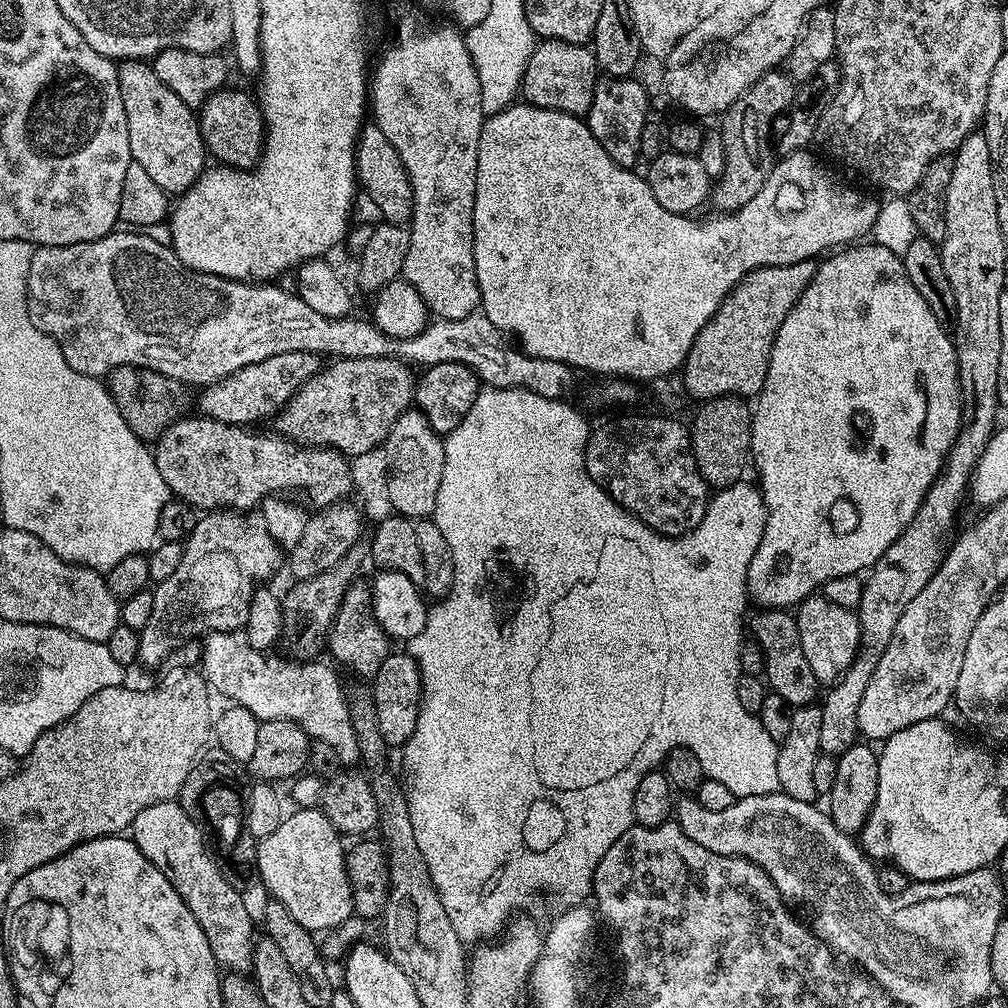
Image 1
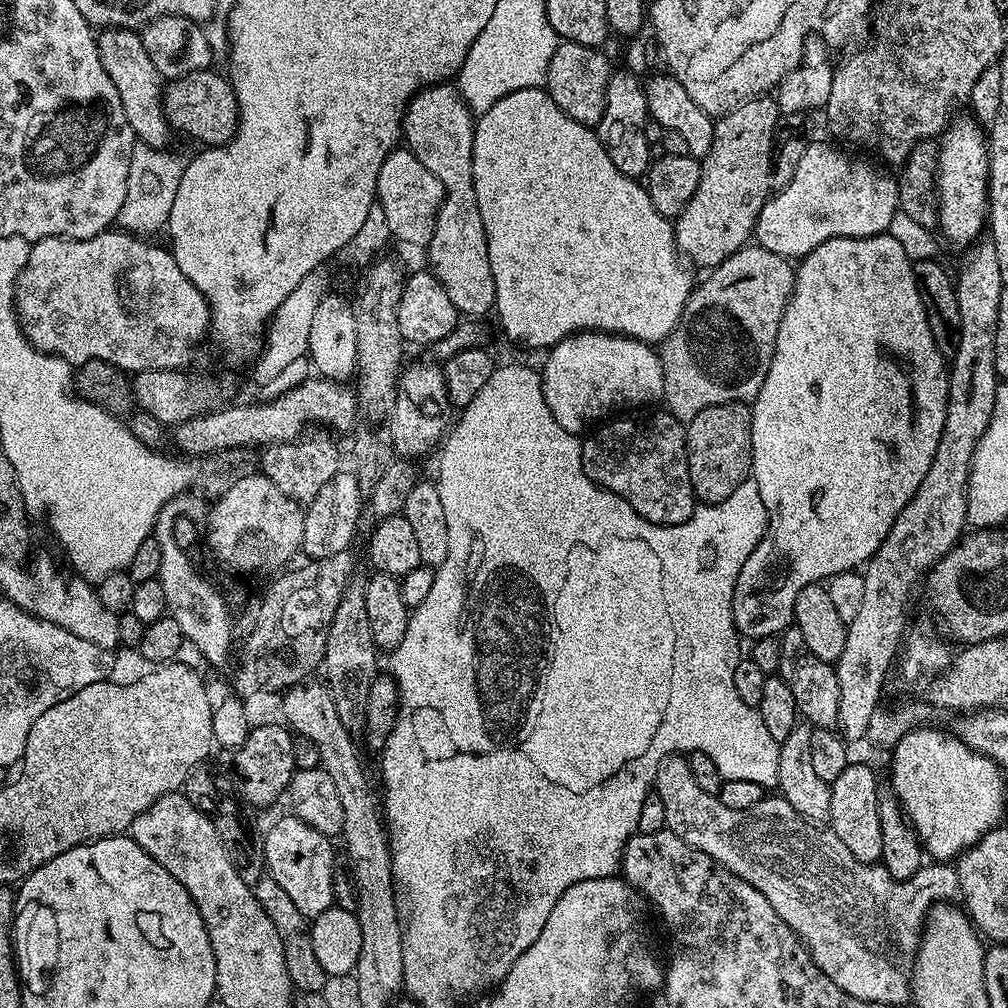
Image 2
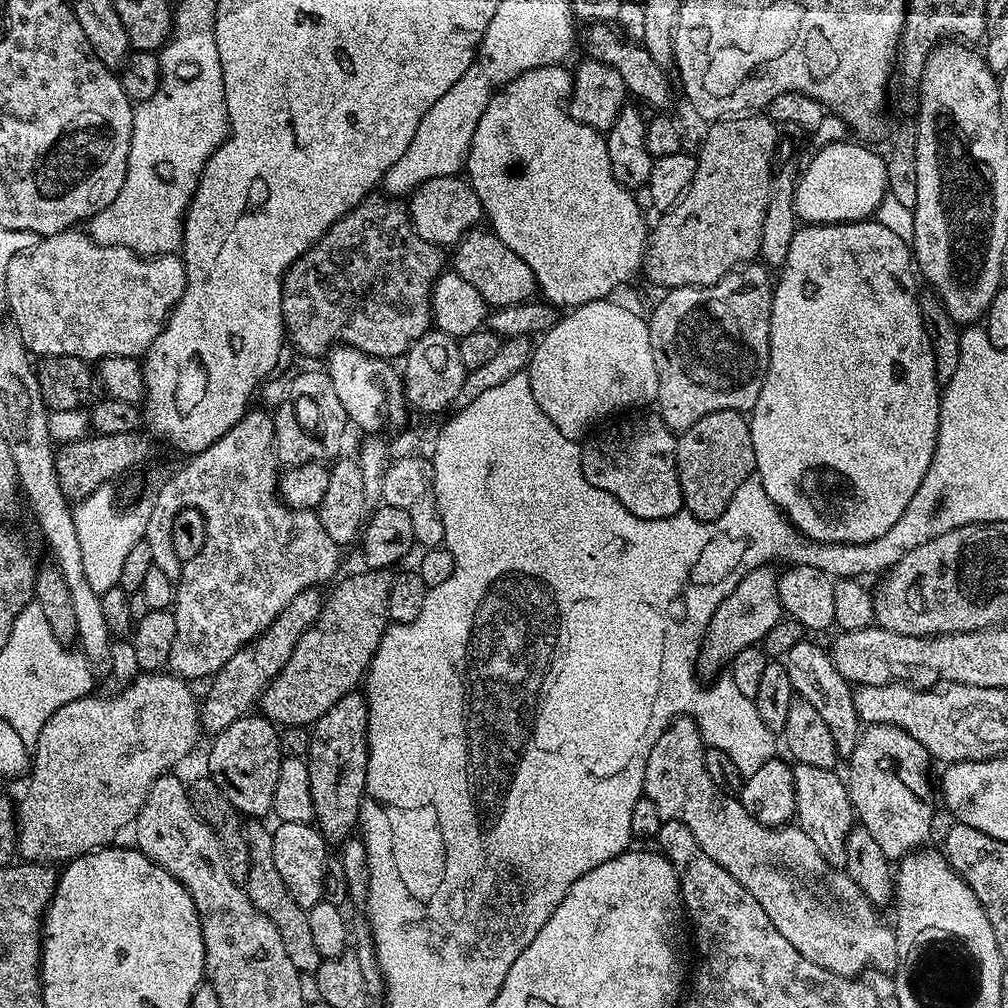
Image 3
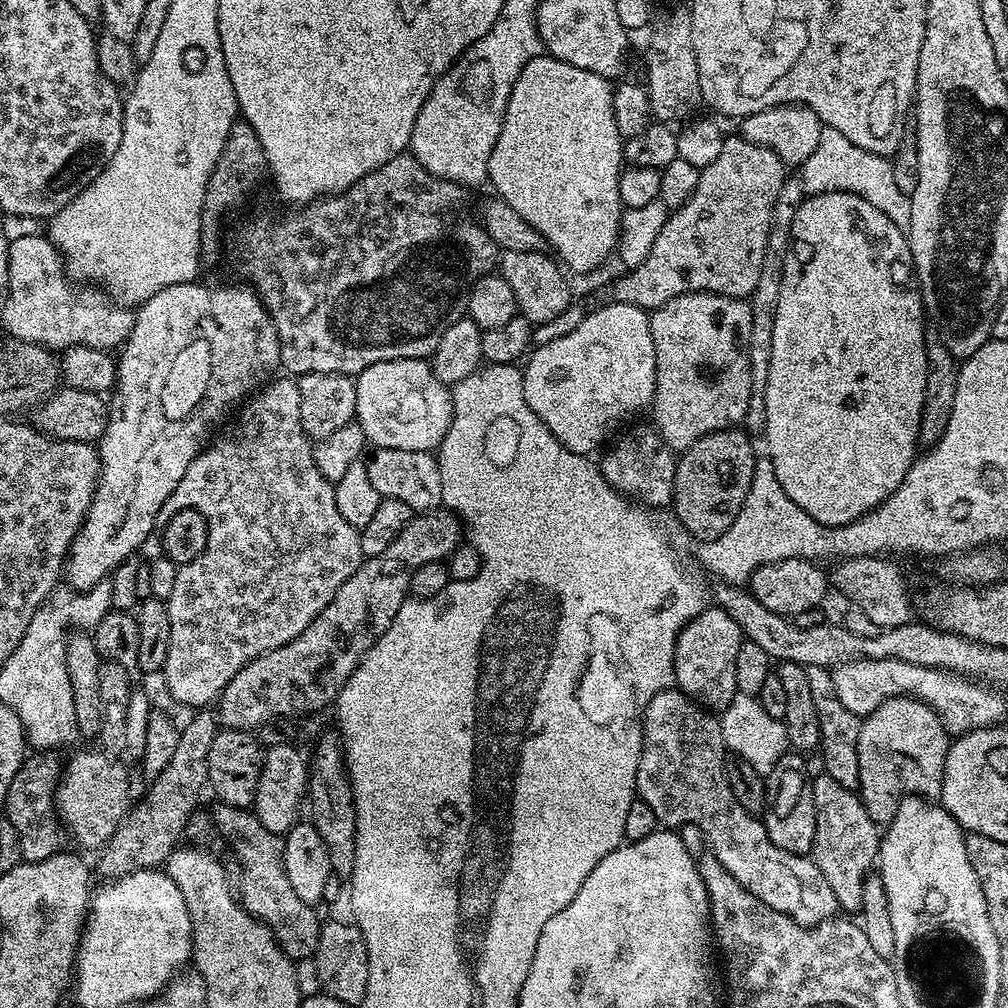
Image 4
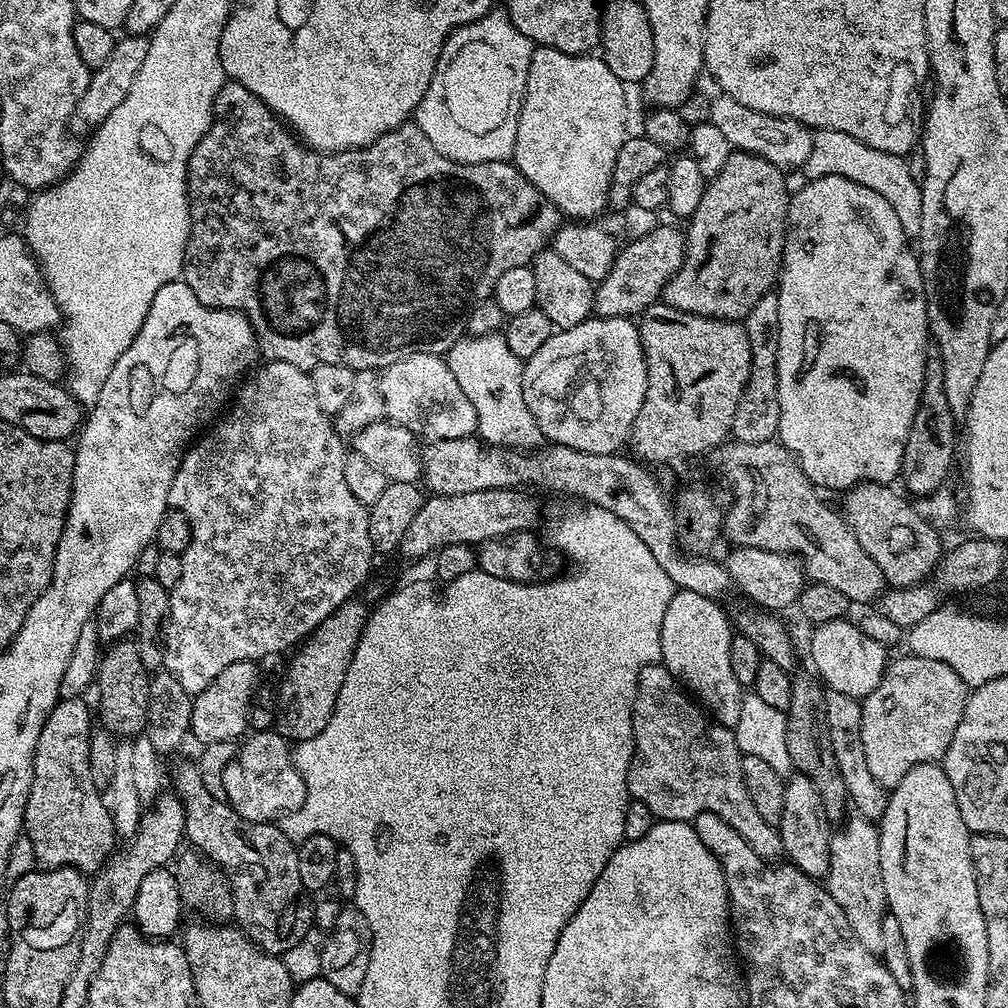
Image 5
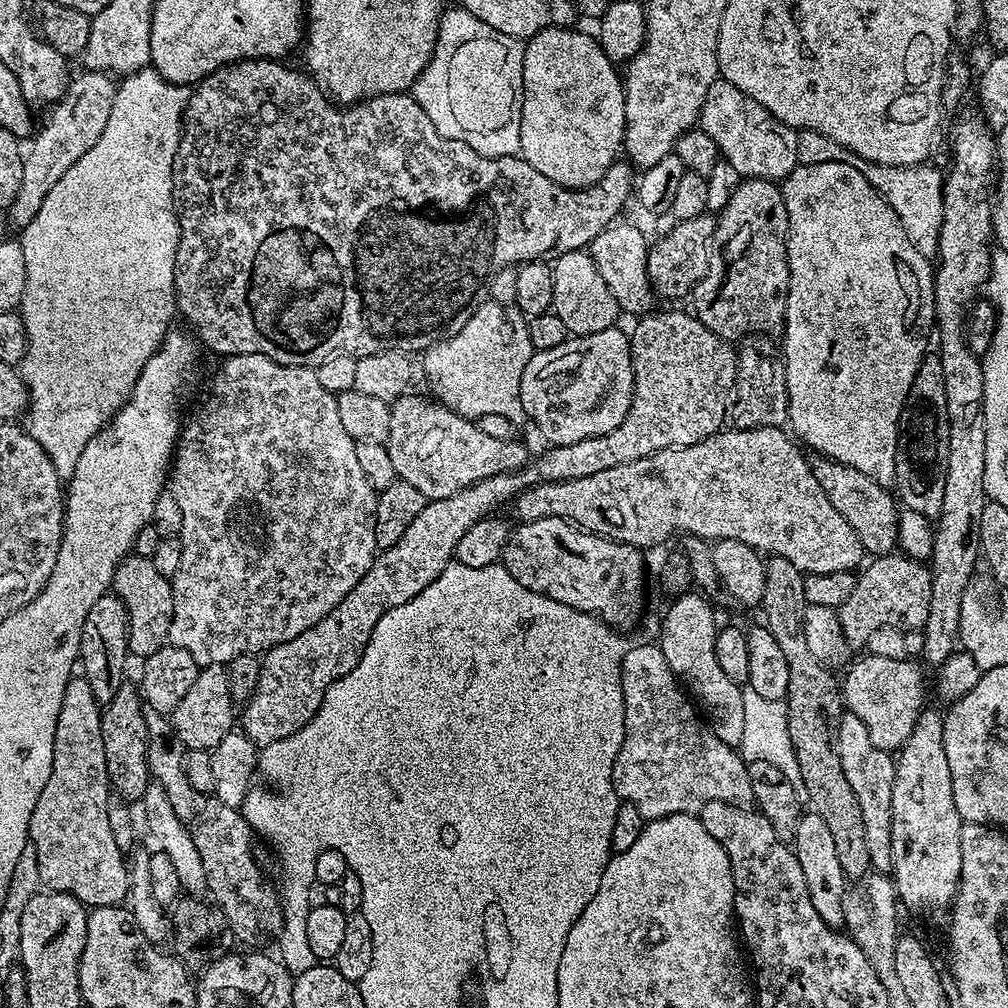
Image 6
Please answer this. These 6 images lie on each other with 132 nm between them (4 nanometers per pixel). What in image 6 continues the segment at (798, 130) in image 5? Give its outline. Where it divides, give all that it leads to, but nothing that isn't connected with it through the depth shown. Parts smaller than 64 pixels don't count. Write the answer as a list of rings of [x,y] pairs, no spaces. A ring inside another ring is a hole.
[[[718,78],[710,86],[698,124],[714,138],[722,159],[734,166],[741,178],[782,182],[798,164],[797,129],[774,118],[766,106],[754,102],[750,94],[742,94],[726,79]]]

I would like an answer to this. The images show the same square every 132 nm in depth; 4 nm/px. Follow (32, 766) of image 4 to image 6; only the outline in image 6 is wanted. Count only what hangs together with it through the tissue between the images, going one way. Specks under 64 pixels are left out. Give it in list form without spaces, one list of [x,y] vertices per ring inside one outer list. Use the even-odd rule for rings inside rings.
[[[73,675],[66,682],[66,694],[62,694],[62,710],[58,710],[50,779],[38,797],[38,806],[34,806],[28,831],[29,841],[37,851],[41,885],[49,892],[70,894],[89,909],[115,908],[129,899],[129,865],[118,842],[114,842],[114,830],[110,830],[107,813],[110,785],[106,770],[106,749],[102,747],[101,711],[102,706],[94,698],[94,690],[90,690],[90,682],[86,682],[83,675]]]

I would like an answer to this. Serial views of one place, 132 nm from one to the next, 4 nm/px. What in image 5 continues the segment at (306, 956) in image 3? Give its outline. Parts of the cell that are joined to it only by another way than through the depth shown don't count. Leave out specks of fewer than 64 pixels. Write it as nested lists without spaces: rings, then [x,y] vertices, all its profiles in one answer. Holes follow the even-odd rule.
[[[180,760],[173,766],[172,784],[185,812],[184,835],[187,843],[219,866],[228,877],[234,898],[232,915],[240,931],[272,956],[283,957],[286,950],[294,950],[294,946],[305,943],[309,939],[308,931],[314,928],[313,905],[304,901],[306,889],[302,887],[302,878],[298,875],[297,845],[275,823],[255,824],[253,820],[242,818],[227,802],[214,798],[214,794],[210,794],[202,783],[200,769],[193,761],[191,764],[188,760]]]

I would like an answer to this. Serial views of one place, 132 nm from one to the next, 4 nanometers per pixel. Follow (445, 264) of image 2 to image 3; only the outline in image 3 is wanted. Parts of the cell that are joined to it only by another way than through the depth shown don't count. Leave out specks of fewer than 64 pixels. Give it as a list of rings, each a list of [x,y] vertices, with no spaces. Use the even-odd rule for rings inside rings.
[[[480,231],[467,232],[459,244],[455,245],[454,271],[462,278],[466,278],[466,282],[470,282],[474,290],[478,290],[478,294],[482,294],[482,298],[493,309],[531,301],[537,295],[538,289],[530,266],[526,266],[526,262],[522,262],[522,258],[492,235],[491,231]]]

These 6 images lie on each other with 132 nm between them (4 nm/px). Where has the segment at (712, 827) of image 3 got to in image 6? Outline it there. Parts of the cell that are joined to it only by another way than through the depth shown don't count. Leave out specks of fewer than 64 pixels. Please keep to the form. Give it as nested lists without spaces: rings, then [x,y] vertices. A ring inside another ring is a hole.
[[[633,643],[629,647],[626,658],[622,658],[620,685],[624,699],[624,741],[612,767],[612,781],[623,803],[638,806],[645,821],[674,814],[698,814],[706,802],[745,806],[753,803],[750,774],[744,757],[727,740],[718,738],[705,721],[704,724],[700,721],[697,705],[672,673],[670,662],[666,662],[666,654],[659,643]]]

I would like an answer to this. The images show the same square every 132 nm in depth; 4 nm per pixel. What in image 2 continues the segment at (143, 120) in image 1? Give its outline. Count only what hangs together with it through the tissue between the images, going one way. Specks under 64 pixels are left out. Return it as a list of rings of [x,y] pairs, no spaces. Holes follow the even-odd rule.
[[[131,28],[104,30],[96,37],[98,58],[102,58],[102,70],[106,70],[110,82],[118,90],[118,98],[122,98],[122,110],[126,110],[126,122],[130,122],[132,135],[139,143],[150,144],[154,148],[163,149],[168,140],[170,125],[164,113],[162,95],[162,77],[158,66],[150,62],[150,54],[146,54],[146,46],[142,46],[140,32]]]

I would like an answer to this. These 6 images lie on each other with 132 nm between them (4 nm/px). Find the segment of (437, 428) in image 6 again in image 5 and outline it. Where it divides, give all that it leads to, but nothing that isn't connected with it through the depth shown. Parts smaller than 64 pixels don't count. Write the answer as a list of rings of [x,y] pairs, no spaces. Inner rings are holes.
[[[467,436],[453,440],[433,440],[422,452],[422,480],[428,483],[427,491],[438,496],[453,496],[454,494],[470,494],[474,490],[490,490],[491,488],[523,489],[523,484],[534,484],[542,488],[550,488],[554,492],[565,492],[568,496],[577,496],[577,501],[597,504],[600,508],[610,510],[642,542],[646,550],[654,554],[658,566],[666,570],[670,582],[677,588],[685,588],[696,596],[705,596],[708,600],[716,600],[724,596],[728,588],[733,587],[732,579],[728,576],[727,567],[723,563],[715,564],[712,558],[693,558],[683,552],[676,540],[676,514],[673,501],[660,489],[660,484],[651,476],[649,469],[643,463],[637,462],[631,455],[617,454],[586,454],[582,450],[574,450],[570,446],[549,443],[535,450],[517,450],[514,448],[498,448],[484,443],[479,438]]]

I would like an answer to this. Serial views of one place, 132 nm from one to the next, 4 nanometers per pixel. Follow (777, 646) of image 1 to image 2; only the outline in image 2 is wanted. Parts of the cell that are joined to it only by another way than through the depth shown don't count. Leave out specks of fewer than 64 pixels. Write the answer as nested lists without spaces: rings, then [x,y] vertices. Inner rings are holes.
[[[794,626],[784,629],[779,637],[780,666],[778,675],[791,690],[797,713],[812,728],[836,728],[838,722],[838,674],[829,661],[818,658],[806,646],[806,638],[802,638],[802,630]]]

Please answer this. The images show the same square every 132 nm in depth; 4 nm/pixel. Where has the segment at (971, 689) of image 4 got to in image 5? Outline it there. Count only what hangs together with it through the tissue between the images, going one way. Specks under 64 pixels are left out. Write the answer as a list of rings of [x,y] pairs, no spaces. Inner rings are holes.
[[[849,619],[835,620],[817,625],[810,640],[810,656],[819,679],[840,694],[862,700],[878,686],[888,665],[887,647],[869,638],[857,623]]]

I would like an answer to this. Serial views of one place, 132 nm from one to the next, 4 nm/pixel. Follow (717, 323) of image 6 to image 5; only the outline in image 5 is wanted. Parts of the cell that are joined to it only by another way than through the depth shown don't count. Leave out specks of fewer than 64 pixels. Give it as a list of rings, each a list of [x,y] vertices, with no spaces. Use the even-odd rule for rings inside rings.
[[[735,150],[730,152],[722,170],[718,172],[716,177],[708,180],[708,185],[702,194],[702,202],[699,204],[698,210],[694,210],[694,214],[687,221],[684,261],[677,273],[666,282],[662,293],[663,303],[690,314],[712,316],[716,320],[742,322],[748,317],[750,310],[754,310],[754,306],[758,303],[758,298],[762,298],[766,293],[773,291],[777,287],[780,270],[784,262],[784,241],[788,231],[788,205],[790,203],[790,187],[788,188],[787,182],[784,181],[784,176],[786,176],[785,169],[774,166],[774,162],[766,162],[766,158],[758,158],[749,152],[738,152]]]

